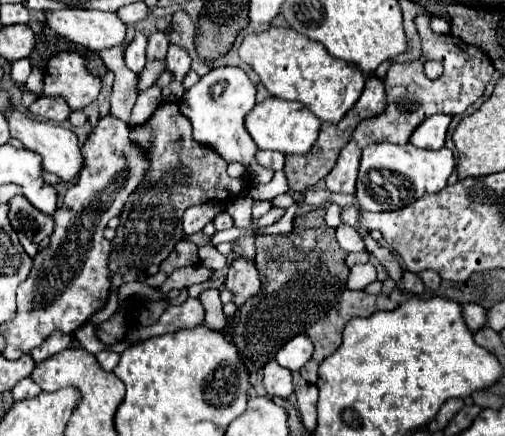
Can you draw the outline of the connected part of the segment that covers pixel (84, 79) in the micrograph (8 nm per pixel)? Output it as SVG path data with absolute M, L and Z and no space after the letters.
M57 53L47 63L45 95L63 97L73 111L93 103L99 95L101 79L85 69L85 59L77 53Z

